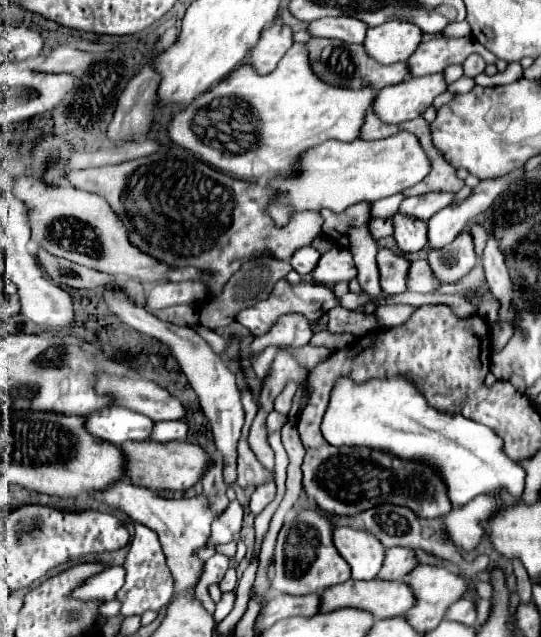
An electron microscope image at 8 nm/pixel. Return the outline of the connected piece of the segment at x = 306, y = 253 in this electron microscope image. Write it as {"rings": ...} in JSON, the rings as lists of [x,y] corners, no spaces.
{"rings":[[[307,245],[307,247],[301,247],[297,249],[289,263],[291,267],[299,273],[299,275],[309,275],[311,273],[311,267],[315,267],[315,263],[319,261],[319,251],[313,247],[313,245]]]}

